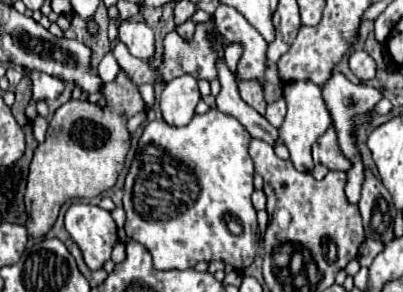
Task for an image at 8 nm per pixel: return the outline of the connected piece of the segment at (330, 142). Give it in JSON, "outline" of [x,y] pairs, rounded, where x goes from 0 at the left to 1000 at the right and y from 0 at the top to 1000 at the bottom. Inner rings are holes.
{"outline":[[[819,438],[809,459],[789,473],[789,527],[794,527],[794,555],[814,582],[864,582],[868,568],[868,555],[844,527],[829,438]]]}

